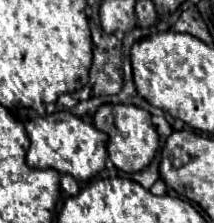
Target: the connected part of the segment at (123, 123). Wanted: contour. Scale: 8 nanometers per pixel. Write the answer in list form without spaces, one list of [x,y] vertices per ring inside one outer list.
[[[100,105],[94,115],[94,127],[108,135],[108,155],[110,161],[124,173],[138,173],[152,161],[158,149],[158,133],[152,125],[150,113],[136,105]]]

